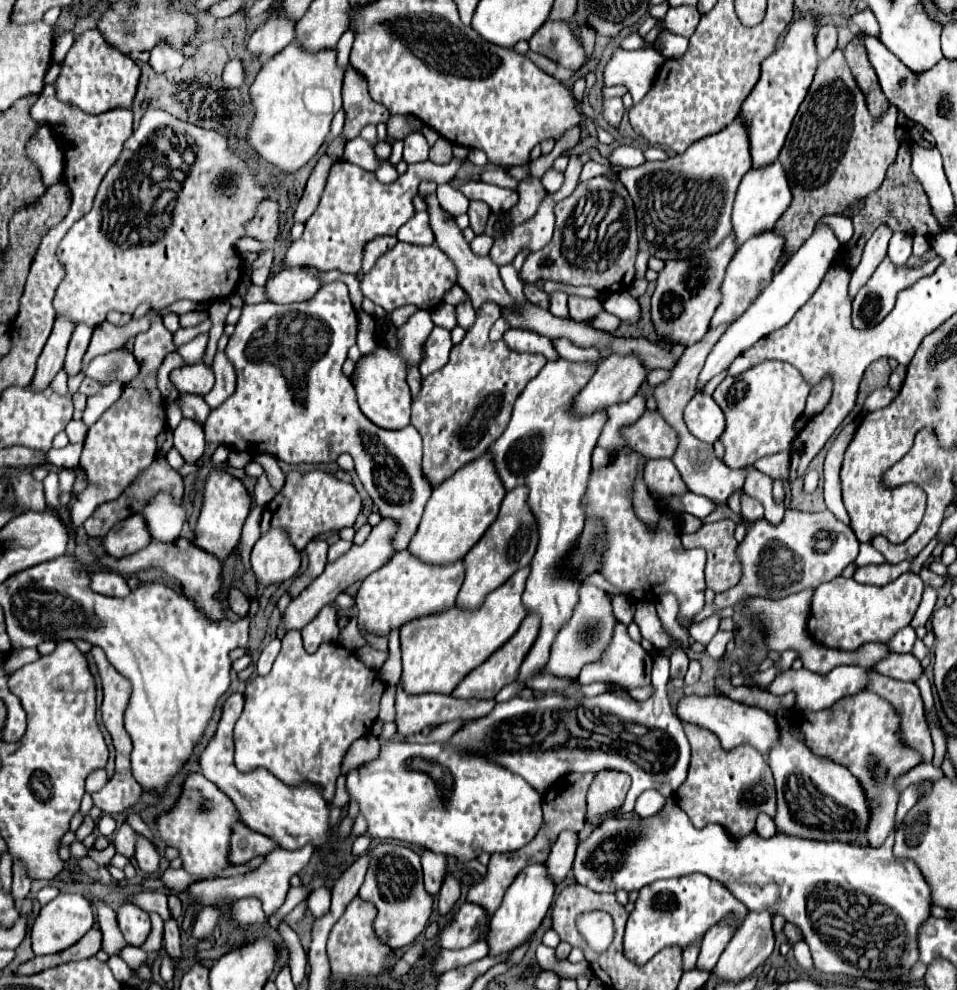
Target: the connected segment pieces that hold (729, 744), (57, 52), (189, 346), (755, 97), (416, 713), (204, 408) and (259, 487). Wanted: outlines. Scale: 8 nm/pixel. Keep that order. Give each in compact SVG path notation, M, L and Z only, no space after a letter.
M688 695L680 699L676 713L686 723L696 723L700 727L708 727L710 731L714 731L720 737L720 743L724 749L732 749L732 747L746 743L746 745L752 745L762 755L768 755L768 751L776 747L776 743L780 743L780 727L772 713L754 705L732 701L724 695L718 695L718 697Z
M62 31L56 39L54 39L54 49L52 49L52 59L56 63L60 63L64 59L64 55L70 49L70 43L74 41L74 31Z
M208 333L195 337L192 341L182 345L177 352L184 357L186 363L194 364L201 361L208 342Z
M812 13L794 21L790 25L782 45L762 63L760 81L756 83L754 91L748 95L748 99L744 101L744 105L740 109L740 117L744 119L744 125L748 131L752 165L756 169L766 167L778 159L778 153L790 131L792 119L794 119L800 103L806 97L806 91L812 83L816 65L818 65L814 35L816 35L816 17Z
M398 685L398 695L396 695L396 733L400 737L408 737L414 733L420 733L424 727L438 727L442 723L454 721L454 719L472 719L472 717L482 717L488 715L494 709L496 701L494 699L456 699L452 695L438 695L438 693L426 693L426 695L406 695L402 691L402 685Z
M178 395L178 403L180 403L184 417L196 419L200 423L204 423L204 419L210 413L210 407L206 405L204 397L200 397L200 395Z
M266 475L258 477L256 487L254 487L254 499L256 499L256 503L258 503L258 505L266 505L268 501L272 501L272 497L274 497L274 491L272 491Z

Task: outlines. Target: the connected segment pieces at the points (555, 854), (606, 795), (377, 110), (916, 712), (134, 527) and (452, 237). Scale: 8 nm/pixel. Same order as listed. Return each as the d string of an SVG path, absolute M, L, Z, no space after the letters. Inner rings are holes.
M572 831L560 833L560 837L556 839L556 843L552 845L548 861L544 863L546 871L548 871L548 877L552 879L552 883L558 885L558 883L564 881L564 877L572 869L574 853L576 853L576 833L572 833Z
M598 771L588 789L588 819L602 821L606 811L618 809L630 787L628 775L620 771Z
M348 65L344 71L342 95L346 111L346 125L344 125L346 139L358 137L360 129L368 123L376 125L380 121L388 121L390 111L368 95L368 81L364 81L364 77L352 65Z
M868 669L868 683L866 683L864 691L880 695L882 699L886 699L898 711L898 715L900 715L900 741L906 747L910 747L912 751L920 753L920 757L922 757L920 763L930 763L934 747L932 747L932 737L930 737L928 723L924 719L920 689L916 687L916 683L904 683L904 681L898 681L898 679L888 679L886 675L880 675L876 669Z
M132 515L120 523L116 523L104 537L104 547L114 557L132 555L144 549L152 541L148 535L148 525L144 523L142 515Z
M434 195L426 197L426 203L428 203L430 227L432 227L432 231L434 231L436 245L456 263L458 283L460 283L462 289L470 295L474 309L478 309L484 301L496 301L500 307L510 307L510 305L512 305L512 299L510 299L510 295L506 293L506 289L504 289L504 285L502 285L502 279L500 279L500 273L498 273L498 267L492 263L492 259L490 259L490 257L478 257L478 255L474 255L474 253L470 251L470 245L464 241L460 227L458 227L454 221L448 221L448 219L446 219L446 215L440 211L438 199L436 199Z

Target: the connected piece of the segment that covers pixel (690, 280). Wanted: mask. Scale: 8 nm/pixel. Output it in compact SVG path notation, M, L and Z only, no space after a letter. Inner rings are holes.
M730 235L718 249L700 255L700 259L666 261L666 267L658 273L658 285L652 295L652 323L656 333L664 335L666 343L688 347L706 335L710 317L720 303L720 283L734 251L736 247Z

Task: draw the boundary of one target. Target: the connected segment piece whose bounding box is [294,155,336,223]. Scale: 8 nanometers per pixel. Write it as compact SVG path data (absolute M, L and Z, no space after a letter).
M324 155L324 157L318 159L314 171L308 177L308 183L304 187L304 193L302 193L302 199L296 205L294 223L304 223L316 211L320 195L322 195L322 189L324 189L324 183L326 183L326 177L328 177L328 169L330 169L330 165L334 161L336 159L328 157L328 155Z

